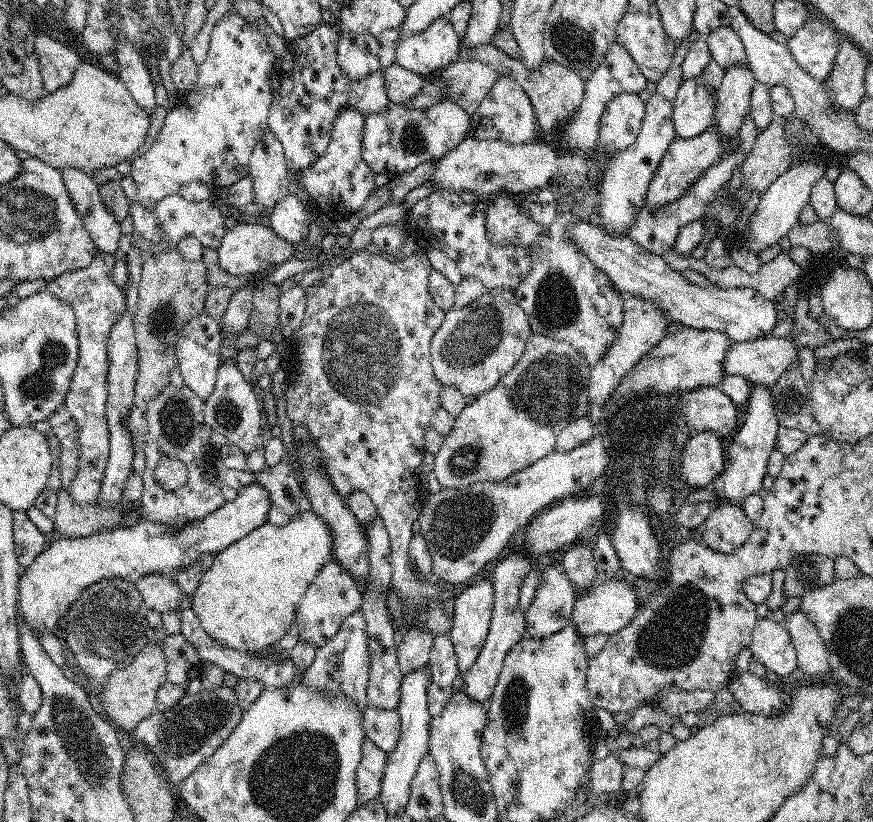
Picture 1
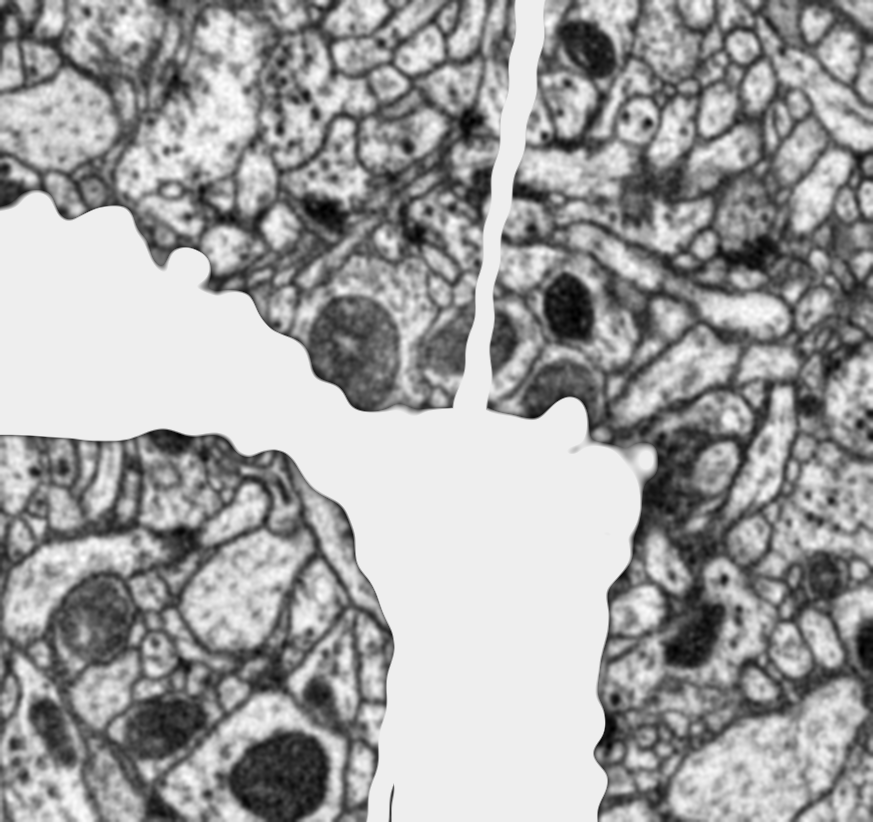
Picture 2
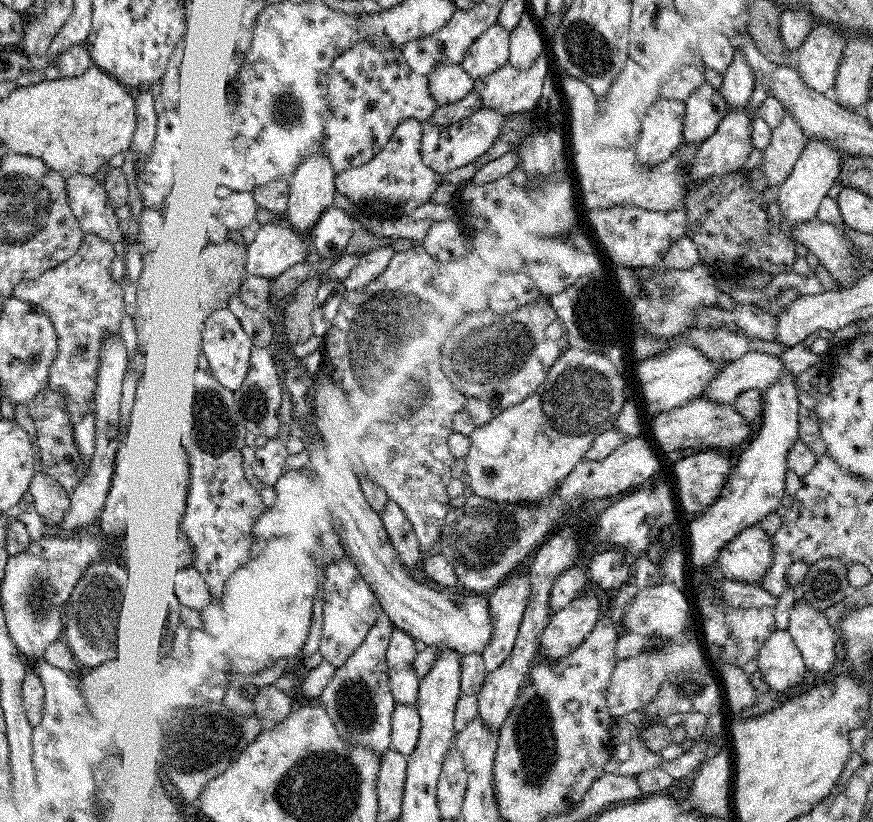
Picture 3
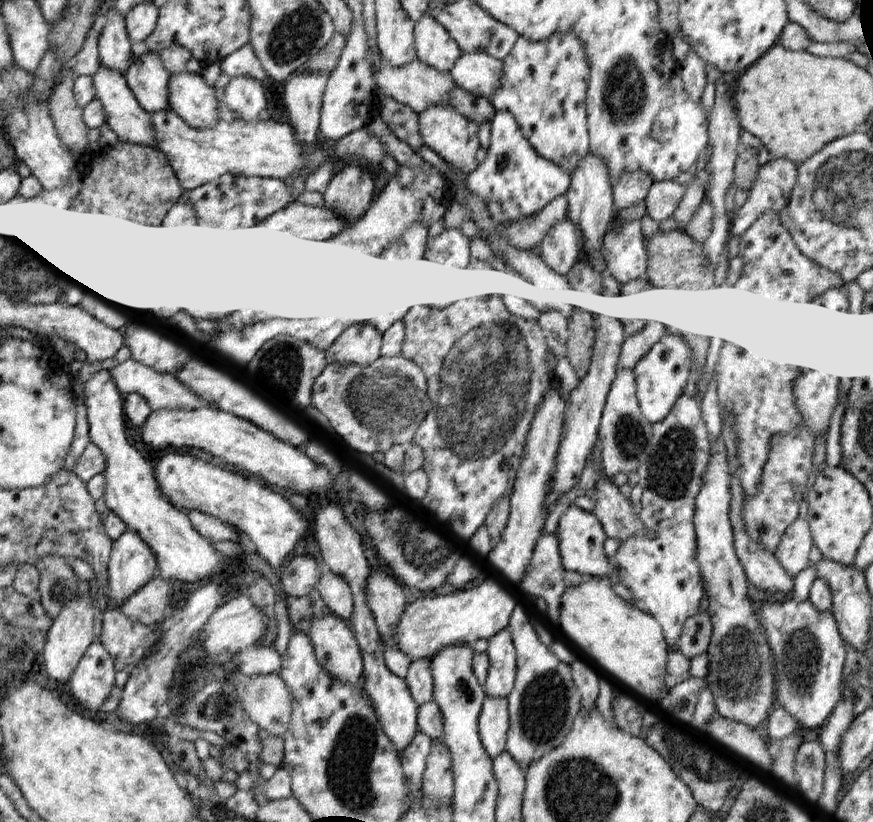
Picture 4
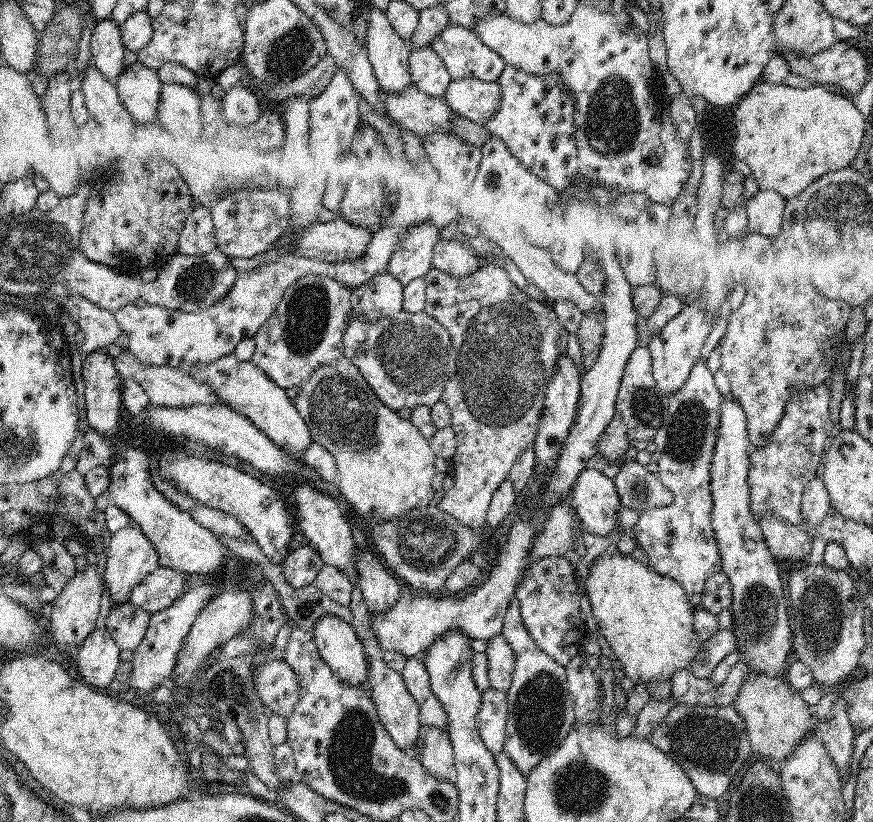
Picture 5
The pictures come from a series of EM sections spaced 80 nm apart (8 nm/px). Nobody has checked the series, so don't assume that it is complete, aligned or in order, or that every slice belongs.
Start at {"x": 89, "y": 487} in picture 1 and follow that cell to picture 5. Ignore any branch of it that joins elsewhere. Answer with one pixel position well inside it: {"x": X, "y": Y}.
{"x": 779, "y": 341}

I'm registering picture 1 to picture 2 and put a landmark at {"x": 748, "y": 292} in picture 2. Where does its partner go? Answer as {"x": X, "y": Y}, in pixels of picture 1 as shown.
{"x": 730, "y": 289}

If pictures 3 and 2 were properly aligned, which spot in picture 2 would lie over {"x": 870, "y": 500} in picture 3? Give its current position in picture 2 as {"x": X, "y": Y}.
{"x": 869, "y": 493}

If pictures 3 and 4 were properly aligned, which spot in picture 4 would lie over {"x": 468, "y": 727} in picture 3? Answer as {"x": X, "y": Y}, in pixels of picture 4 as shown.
{"x": 427, "y": 731}

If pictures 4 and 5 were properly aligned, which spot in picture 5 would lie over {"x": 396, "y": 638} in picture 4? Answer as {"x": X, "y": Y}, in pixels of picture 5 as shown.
{"x": 396, "y": 631}

